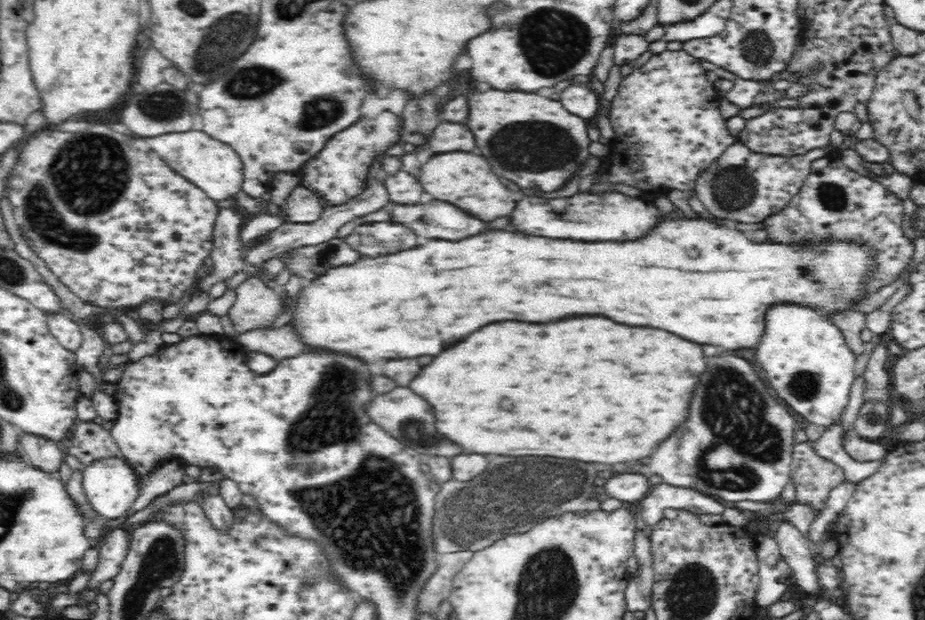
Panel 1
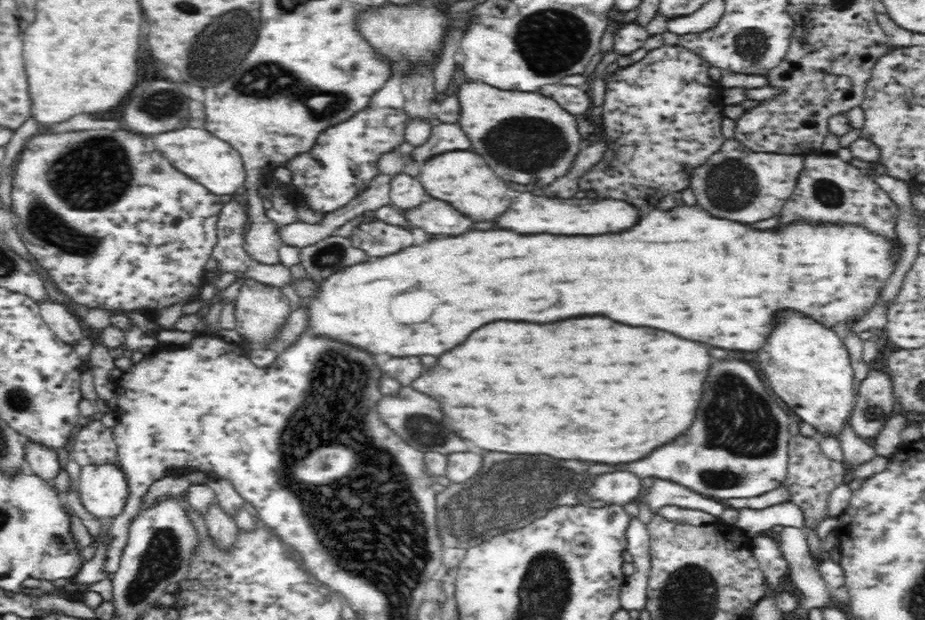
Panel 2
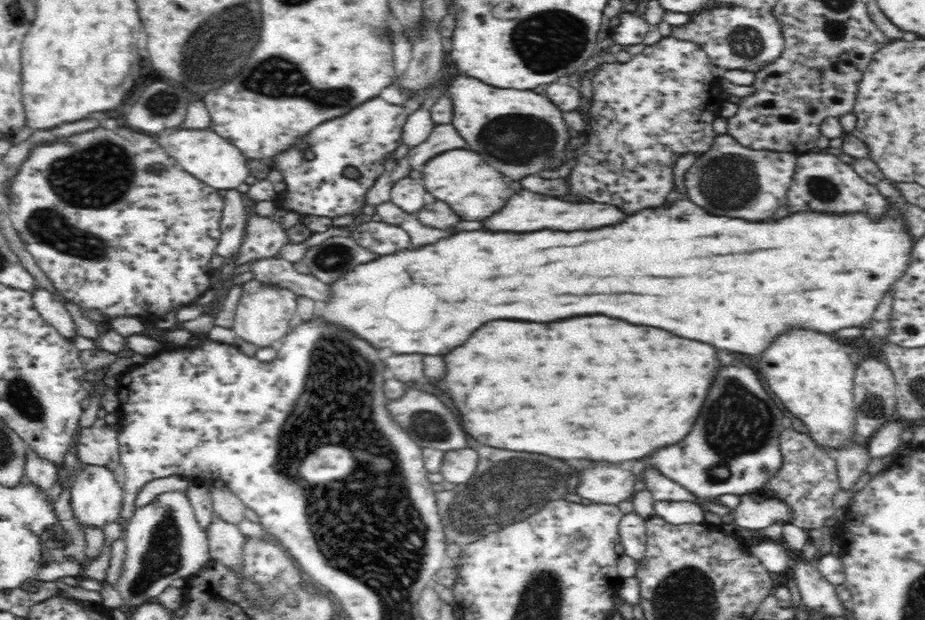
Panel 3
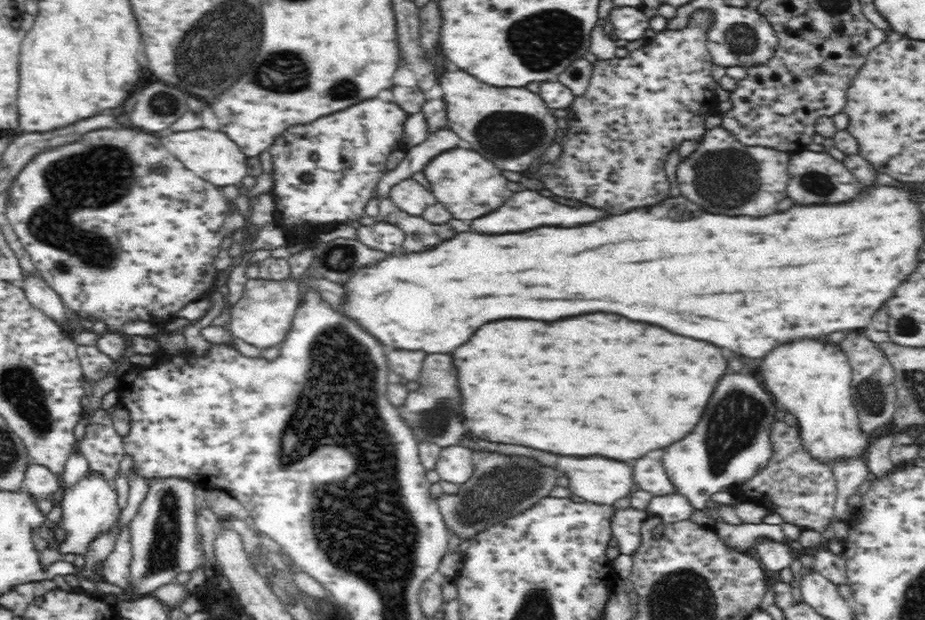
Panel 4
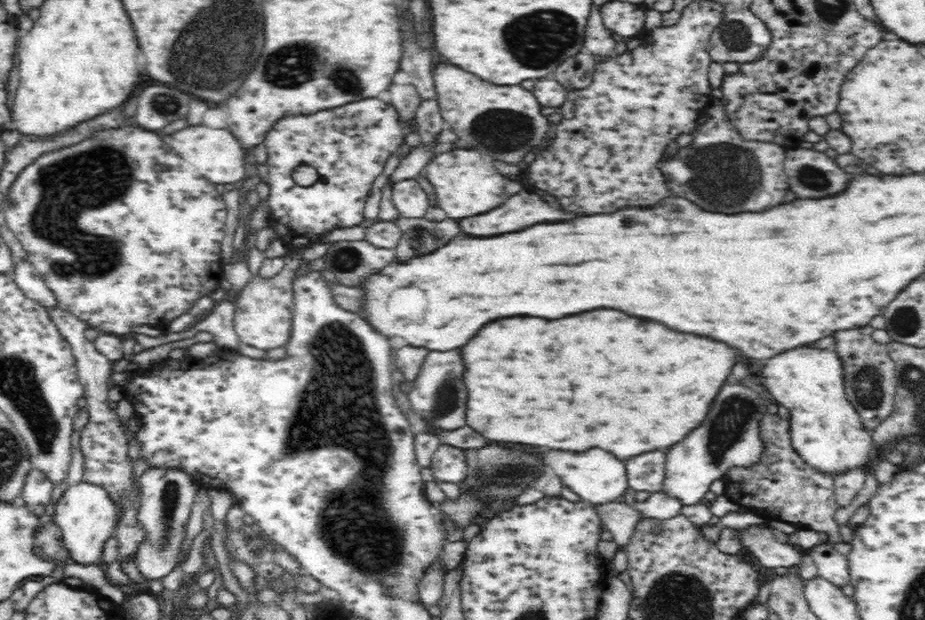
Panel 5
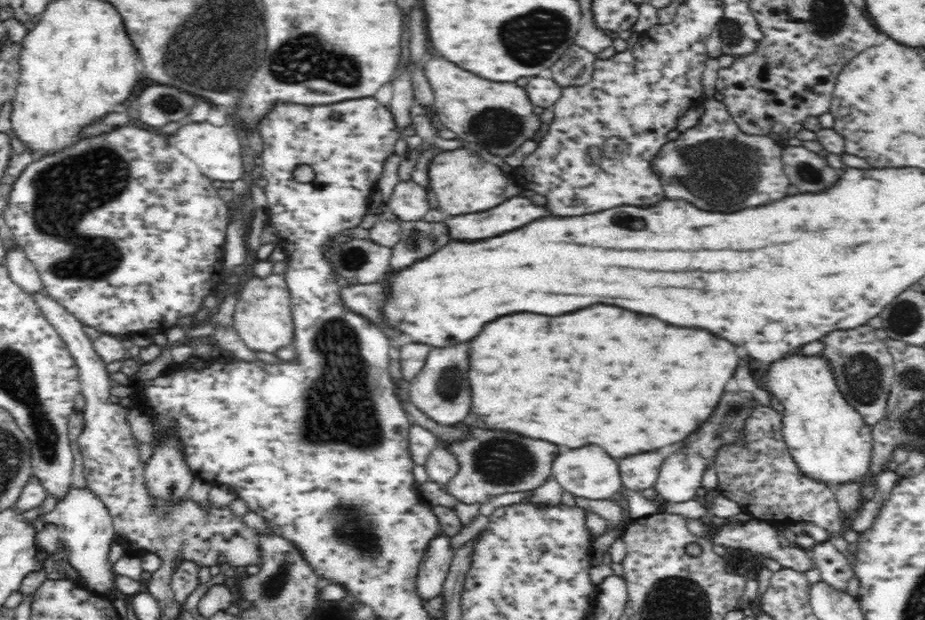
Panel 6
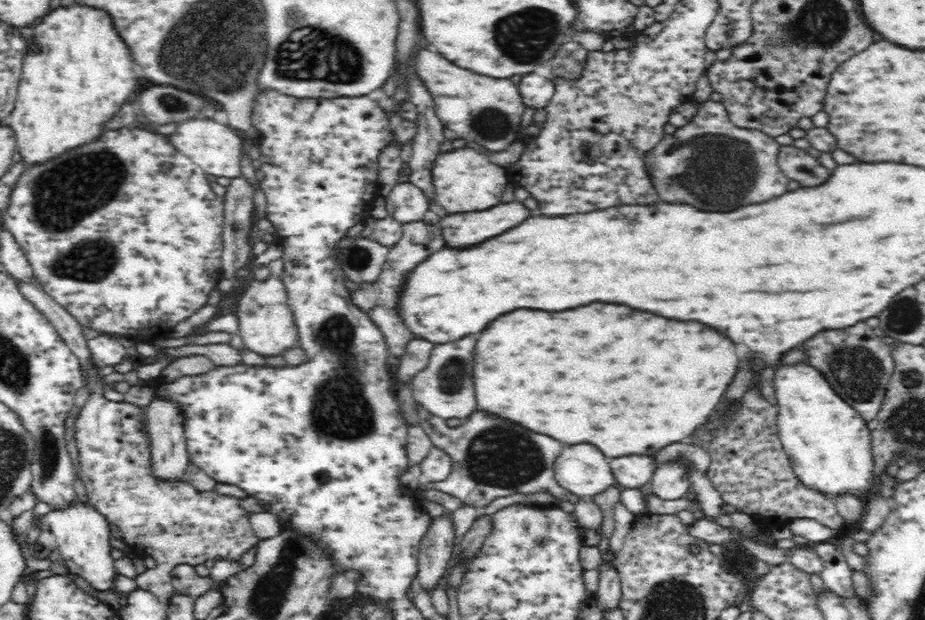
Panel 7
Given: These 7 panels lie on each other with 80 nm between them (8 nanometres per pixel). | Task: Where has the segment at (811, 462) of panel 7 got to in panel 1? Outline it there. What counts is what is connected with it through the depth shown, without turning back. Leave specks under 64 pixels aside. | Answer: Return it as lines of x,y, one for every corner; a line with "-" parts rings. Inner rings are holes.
772,304
764,312
764,334
754,346
754,360
764,370
768,384
776,390
776,394
798,414
821,430
832,423
840,421
842,411
847,405
852,383
855,380
854,371
857,355
852,351
840,327
828,319
822,310
802,306
802,304

